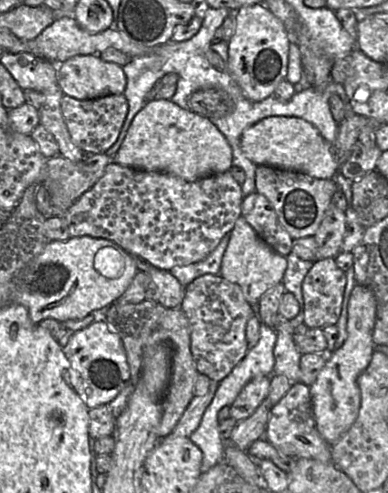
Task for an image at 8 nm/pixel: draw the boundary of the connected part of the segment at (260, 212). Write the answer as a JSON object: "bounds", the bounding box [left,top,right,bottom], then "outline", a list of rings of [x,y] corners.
{"bounds":[241,191,293,257],"outline":[[[257,191],[244,197],[241,215],[275,252],[286,257],[292,251],[293,239],[279,222],[269,200]]]}

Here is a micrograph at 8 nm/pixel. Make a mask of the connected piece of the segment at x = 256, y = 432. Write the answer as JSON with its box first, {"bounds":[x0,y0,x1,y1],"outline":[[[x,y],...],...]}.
{"bounds":[229,399,272,451],"outline":[[[265,399],[249,418],[237,423],[229,442],[240,450],[247,451],[254,441],[263,438],[272,407]]]}

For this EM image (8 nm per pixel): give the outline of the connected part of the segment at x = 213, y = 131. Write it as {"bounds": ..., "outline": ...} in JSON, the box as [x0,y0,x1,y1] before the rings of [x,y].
{"bounds":[114,98,232,182],"outline":[[[161,98],[146,102],[136,114],[114,158],[130,168],[165,172],[188,182],[229,171],[232,160],[229,142],[208,117]]]}

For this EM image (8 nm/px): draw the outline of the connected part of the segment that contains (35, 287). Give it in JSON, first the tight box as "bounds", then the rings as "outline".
{"bounds":[9,236,138,324],"outline":[[[90,236],[53,240],[19,274],[9,302],[25,306],[35,324],[45,319],[80,320],[111,306],[138,271],[137,258],[110,240]]]}

